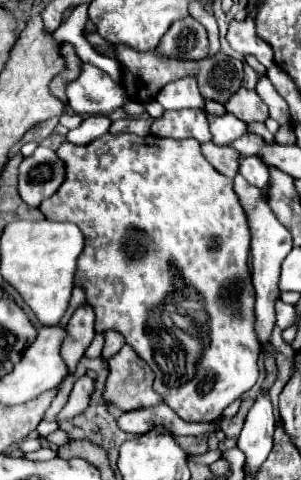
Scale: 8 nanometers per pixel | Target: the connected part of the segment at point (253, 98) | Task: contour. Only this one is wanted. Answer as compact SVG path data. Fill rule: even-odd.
M244 87L228 99L226 111L244 123L266 123L270 117L266 103L256 95L256 91L248 91Z

